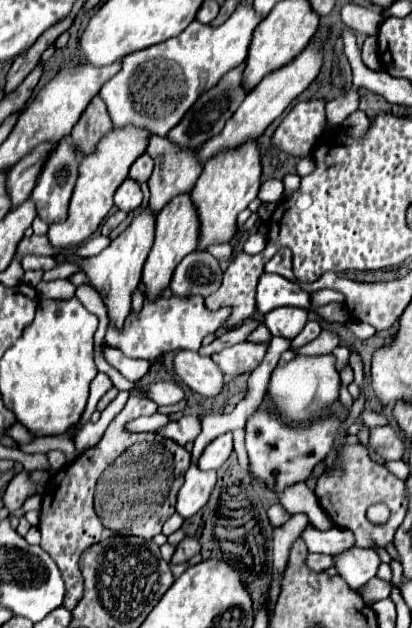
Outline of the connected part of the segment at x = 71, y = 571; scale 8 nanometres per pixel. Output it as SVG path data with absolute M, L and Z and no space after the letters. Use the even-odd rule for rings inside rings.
M129 396L125 408L113 418L113 422L107 426L103 438L87 448L85 452L81 452L71 464L63 466L49 482L47 488L43 492L43 506L41 506L41 520L39 520L39 532L41 532L41 548L55 560L55 564L61 570L61 576L65 580L65 608L71 610L81 594L83 594L83 578L81 578L81 570L79 570L79 556L85 548L89 548L95 542L105 540L107 536L113 536L113 532L109 532L109 528L105 528L101 524L101 520L97 520L97 512L93 508L93 492L95 492L95 482L101 476L101 472L113 464L113 460L117 456L121 456L129 446L133 446L135 442L163 442L163 446L171 452L173 456L173 484L171 484L171 506L173 506L173 498L175 492L181 488L183 482L183 474L187 472L189 464L191 464L191 454L179 446L175 440L169 438L161 438L159 434L135 434L127 430L127 422L131 422L133 418L145 416L149 412L155 412L157 404L149 398L139 398L139 396Z

